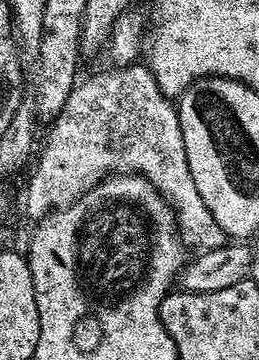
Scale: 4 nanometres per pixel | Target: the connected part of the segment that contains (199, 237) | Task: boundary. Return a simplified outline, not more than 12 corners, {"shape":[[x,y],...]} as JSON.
{"shape":[[148,66],[78,81],[25,186],[26,216],[119,174],[219,249],[176,105]]}

